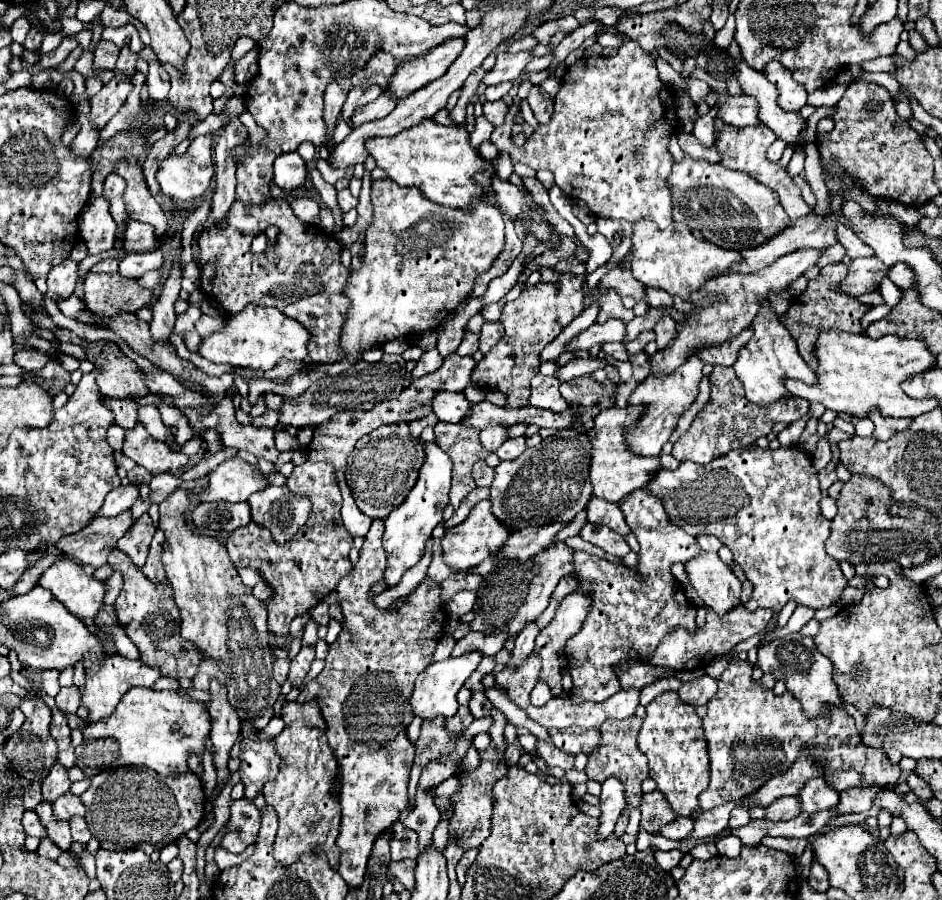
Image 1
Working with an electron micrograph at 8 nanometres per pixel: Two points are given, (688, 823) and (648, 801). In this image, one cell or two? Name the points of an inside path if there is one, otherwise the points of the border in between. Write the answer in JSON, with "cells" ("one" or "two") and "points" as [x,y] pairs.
{"cells":"two","points":[[660,835],[660,829],[670,823],[674,823],[674,821],[676,821],[676,819],[679,816]]}

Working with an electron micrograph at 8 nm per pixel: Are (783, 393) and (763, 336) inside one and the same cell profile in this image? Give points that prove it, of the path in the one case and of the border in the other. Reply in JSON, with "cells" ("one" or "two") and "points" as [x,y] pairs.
{"cells":"one","points":[[773,364]]}

